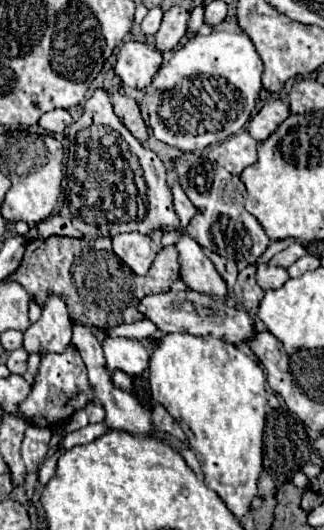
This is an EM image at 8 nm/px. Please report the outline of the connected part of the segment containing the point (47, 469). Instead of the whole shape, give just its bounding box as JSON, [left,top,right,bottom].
[39,448,65,484]

